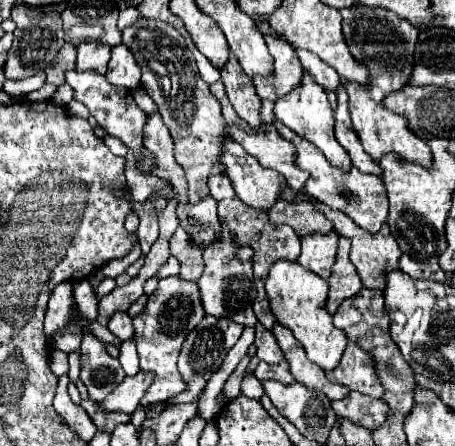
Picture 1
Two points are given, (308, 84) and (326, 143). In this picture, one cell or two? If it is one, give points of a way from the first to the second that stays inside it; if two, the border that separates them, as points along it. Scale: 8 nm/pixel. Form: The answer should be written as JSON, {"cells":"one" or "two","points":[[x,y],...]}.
{"cells":"one","points":[[314,110]]}

